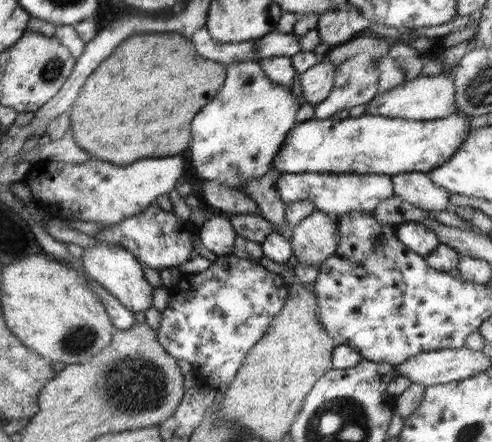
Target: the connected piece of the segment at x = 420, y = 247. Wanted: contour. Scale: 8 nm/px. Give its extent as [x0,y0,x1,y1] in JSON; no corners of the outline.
[396,222,439,257]

